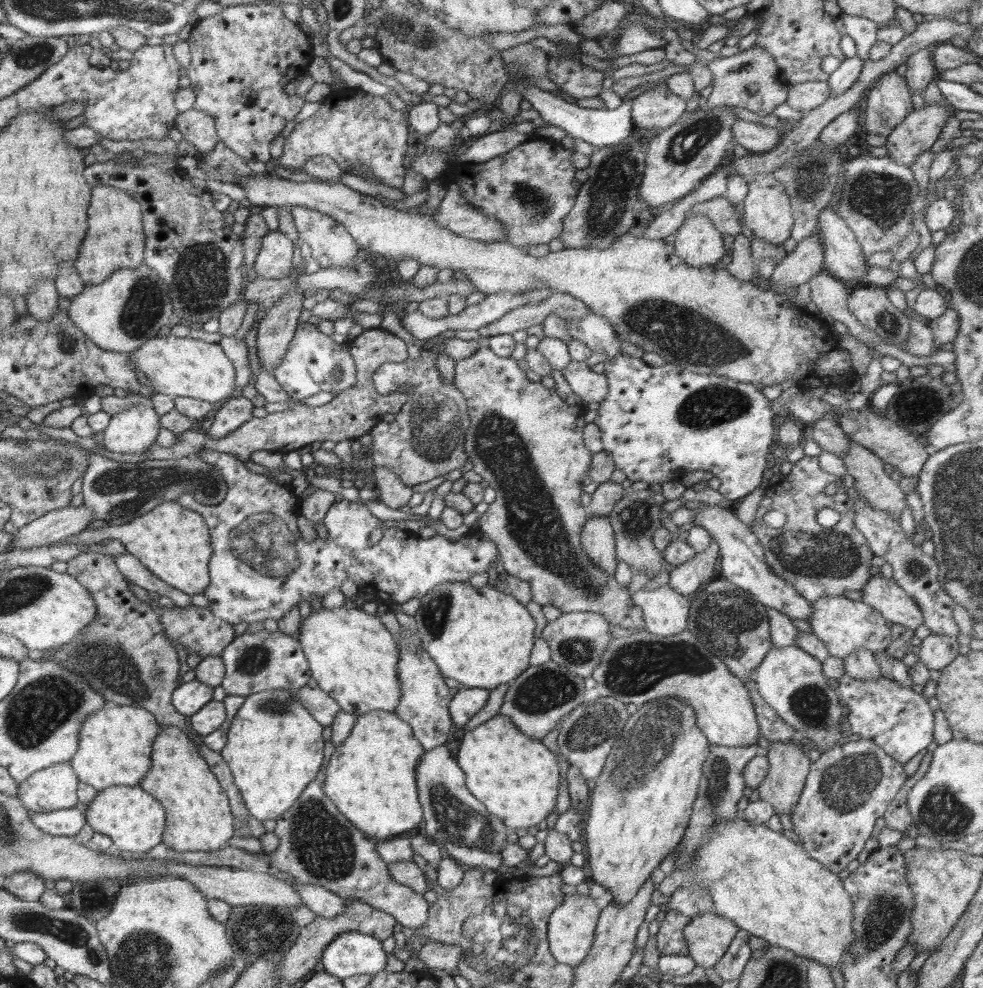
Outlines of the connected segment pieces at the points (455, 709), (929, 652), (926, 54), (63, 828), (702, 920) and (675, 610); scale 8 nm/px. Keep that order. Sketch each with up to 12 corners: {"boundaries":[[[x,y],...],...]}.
{"boundaries":[[[462,687],[448,703],[463,727],[486,704],[488,689]],[[930,634],[922,640],[919,661],[942,671],[959,656],[954,636]],[[932,48],[906,59],[905,79],[912,94],[938,77]],[[78,807],[32,812],[32,822],[52,836],[77,836],[86,824]],[[714,912],[683,928],[688,955],[704,969],[722,958],[739,928]],[[670,585],[631,595],[645,630],[675,636],[688,628],[689,597]]]}

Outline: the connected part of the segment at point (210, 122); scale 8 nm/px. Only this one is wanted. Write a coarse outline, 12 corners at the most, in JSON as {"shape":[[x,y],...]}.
{"shape":[[194,108],[181,112],[175,128],[200,156],[219,137],[214,119]]}

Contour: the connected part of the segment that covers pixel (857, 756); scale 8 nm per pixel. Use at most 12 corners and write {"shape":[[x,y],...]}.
{"shape":[[872,740],[812,762],[789,812],[830,872],[865,848],[906,779]]}

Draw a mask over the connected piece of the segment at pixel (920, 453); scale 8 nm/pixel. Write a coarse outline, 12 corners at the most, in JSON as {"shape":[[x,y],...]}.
{"shape":[[872,407],[834,416],[855,443],[918,476],[926,443]]}

